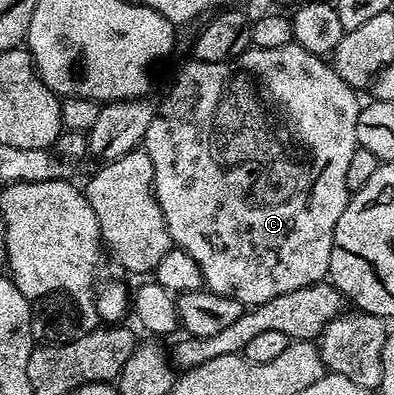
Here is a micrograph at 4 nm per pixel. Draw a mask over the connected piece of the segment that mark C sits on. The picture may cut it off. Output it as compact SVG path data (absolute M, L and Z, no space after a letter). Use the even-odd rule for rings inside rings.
M296 44L262 50L250 48L241 55L239 65L253 77L253 82L245 82L241 74L233 78L233 62L189 60L178 72L169 95L162 100L161 106L159 102L156 107L151 128L147 128L143 149L151 160L153 191L167 224L170 243L176 249L187 252L187 256L191 256L191 260L199 264L203 272L204 289L219 296L227 296L231 300L239 300L242 307L252 308L267 304L267 300L275 300L275 296L283 296L285 292L295 292L295 288L307 288L326 281L331 264L331 244L335 240L335 224L339 224L339 216L343 216L343 208L347 208L351 197L347 188L347 163L351 161L351 152L359 148L357 117L362 103L357 102L358 91L344 82L322 55L307 52ZM261 94L269 101L266 106L261 106ZM233 130L237 133L238 144L249 153L238 166L233 166Z

